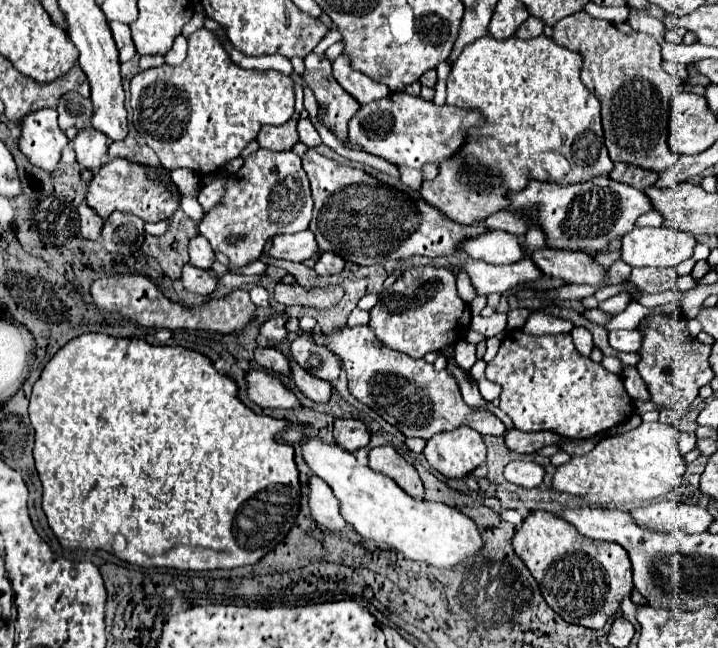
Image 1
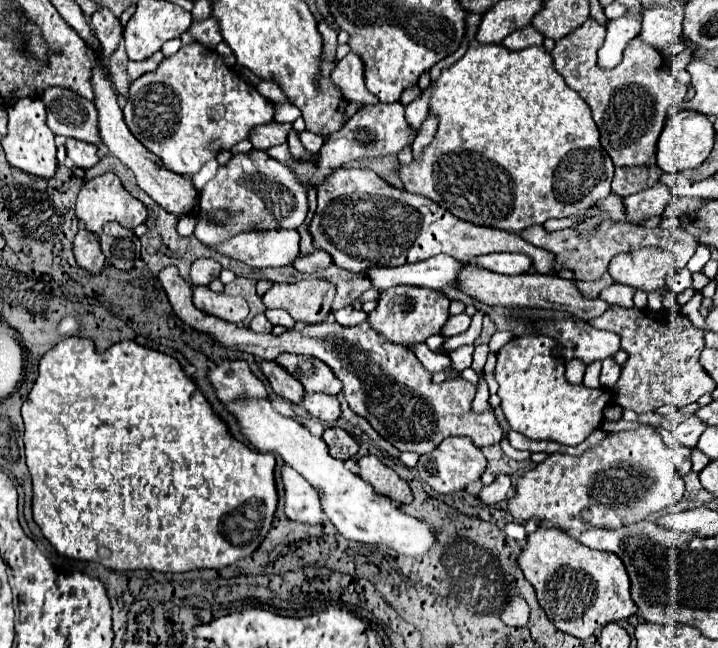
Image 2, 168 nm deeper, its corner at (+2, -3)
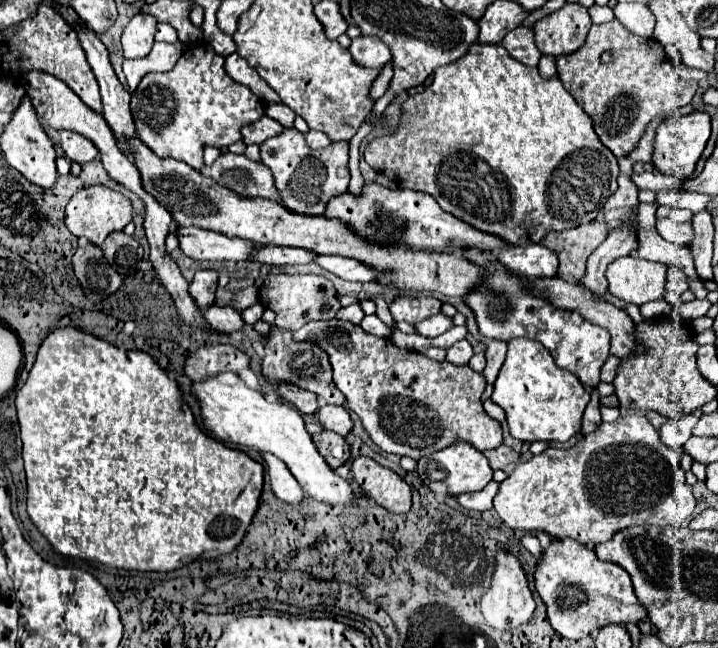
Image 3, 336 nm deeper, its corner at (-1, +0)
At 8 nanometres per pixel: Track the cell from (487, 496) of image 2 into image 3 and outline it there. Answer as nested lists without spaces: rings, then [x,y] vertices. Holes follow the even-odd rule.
[[[490,481],[482,491],[476,491],[476,493],[462,493],[458,495],[458,503],[464,507],[464,509],[470,509],[470,511],[488,511],[492,509],[492,499],[494,495],[498,493],[498,483],[496,481]]]

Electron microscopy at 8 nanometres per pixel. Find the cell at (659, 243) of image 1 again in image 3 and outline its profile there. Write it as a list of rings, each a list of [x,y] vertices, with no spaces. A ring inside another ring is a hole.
[[[620,257],[606,269],[608,291],[634,305],[664,299],[666,295],[666,265],[652,263],[640,257]]]

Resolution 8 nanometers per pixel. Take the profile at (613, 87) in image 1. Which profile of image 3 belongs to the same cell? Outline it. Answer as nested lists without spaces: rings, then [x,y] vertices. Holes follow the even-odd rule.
[[[618,19],[592,25],[586,43],[568,57],[558,57],[558,77],[590,115],[600,141],[620,159],[638,147],[650,121],[672,117],[674,111],[688,105],[698,89],[698,81],[684,81],[676,75],[670,57],[656,41],[638,39]],[[610,53],[612,61],[602,63],[600,55]]]

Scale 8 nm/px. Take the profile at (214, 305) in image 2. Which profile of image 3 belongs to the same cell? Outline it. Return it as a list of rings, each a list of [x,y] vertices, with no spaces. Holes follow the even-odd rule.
[[[216,305],[208,307],[206,321],[216,333],[226,333],[226,335],[230,335],[234,331],[242,331],[242,327],[244,327],[240,313],[234,311],[232,307],[216,307]]]

